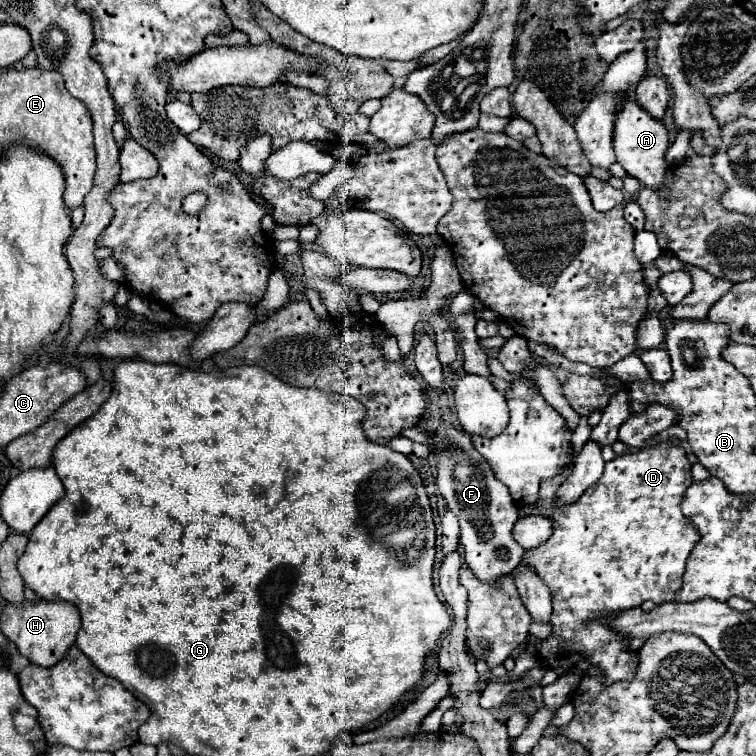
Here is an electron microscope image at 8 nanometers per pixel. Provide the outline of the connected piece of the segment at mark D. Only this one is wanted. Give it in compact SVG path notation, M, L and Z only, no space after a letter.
M662 442L654 448L642 448L636 454L620 454L612 462L606 462L602 478L590 492L582 494L576 504L554 512L552 538L524 552L524 560L536 568L536 572L552 590L552 634L542 640L538 650L538 664L542 668L554 670L558 676L562 676L580 660L588 660L602 670L606 678L604 686L610 686L618 680L632 680L636 676L638 656L634 650L630 650L630 638L610 626L588 626L588 622L616 616L622 610L638 608L646 600L652 600L654 604L676 602L676 592L682 588L686 558L700 540L698 530L690 524L680 508L686 488L692 484L690 470L692 464L686 452L670 442Z

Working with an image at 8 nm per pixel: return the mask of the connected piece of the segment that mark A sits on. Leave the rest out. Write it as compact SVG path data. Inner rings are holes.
M626 100L622 110L618 112L618 120L616 120L616 128L614 128L616 158L622 164L622 168L626 170L626 174L632 178L638 178L644 186L658 190L664 184L664 176L666 176L666 168L668 168L668 162L666 162L668 148L670 148L670 136L668 136L668 130L664 128L664 124L660 120L654 120L636 102Z

